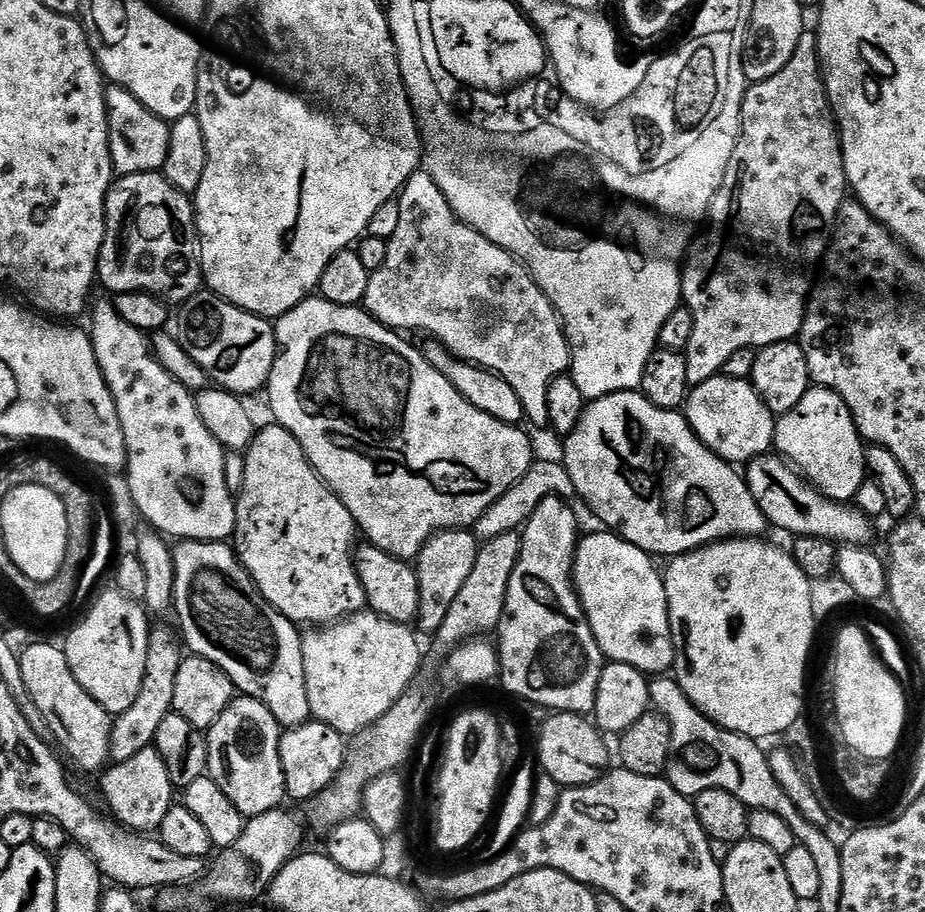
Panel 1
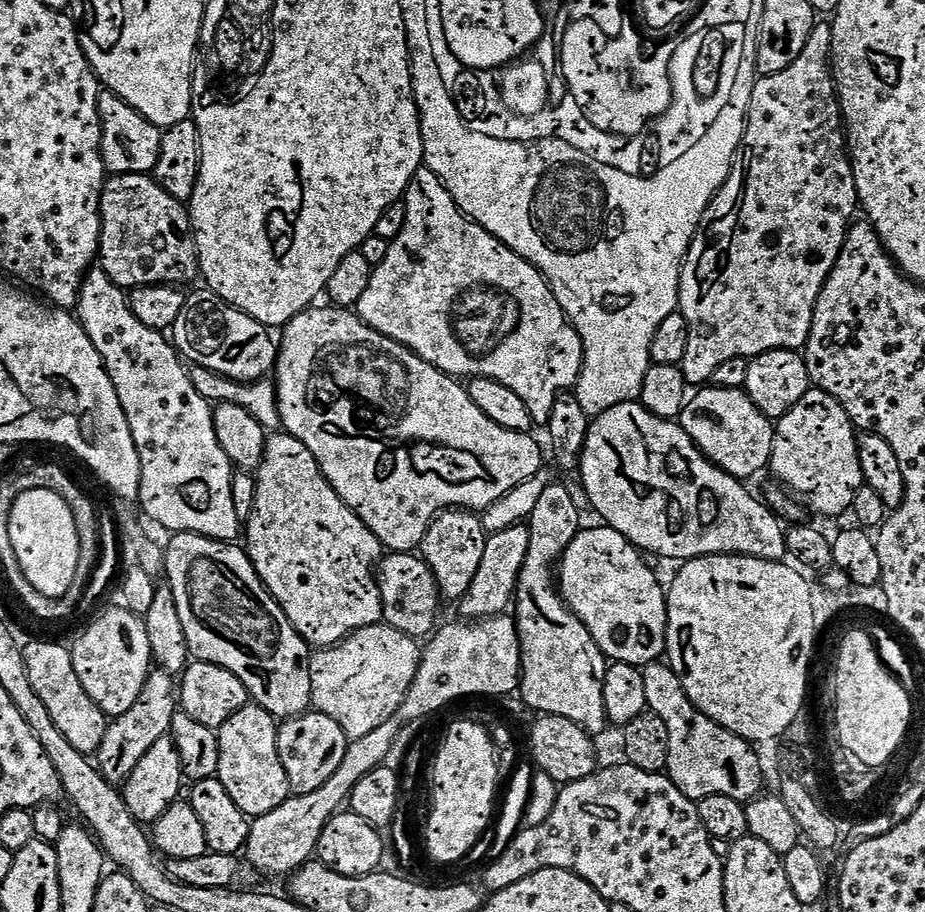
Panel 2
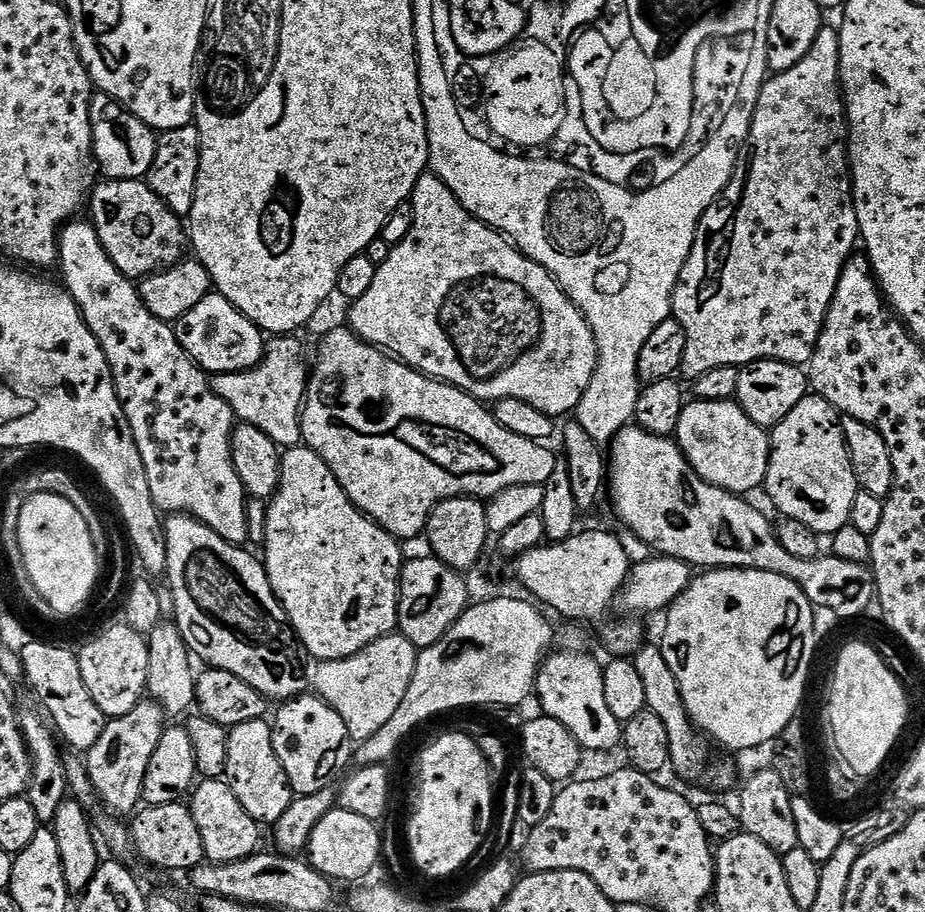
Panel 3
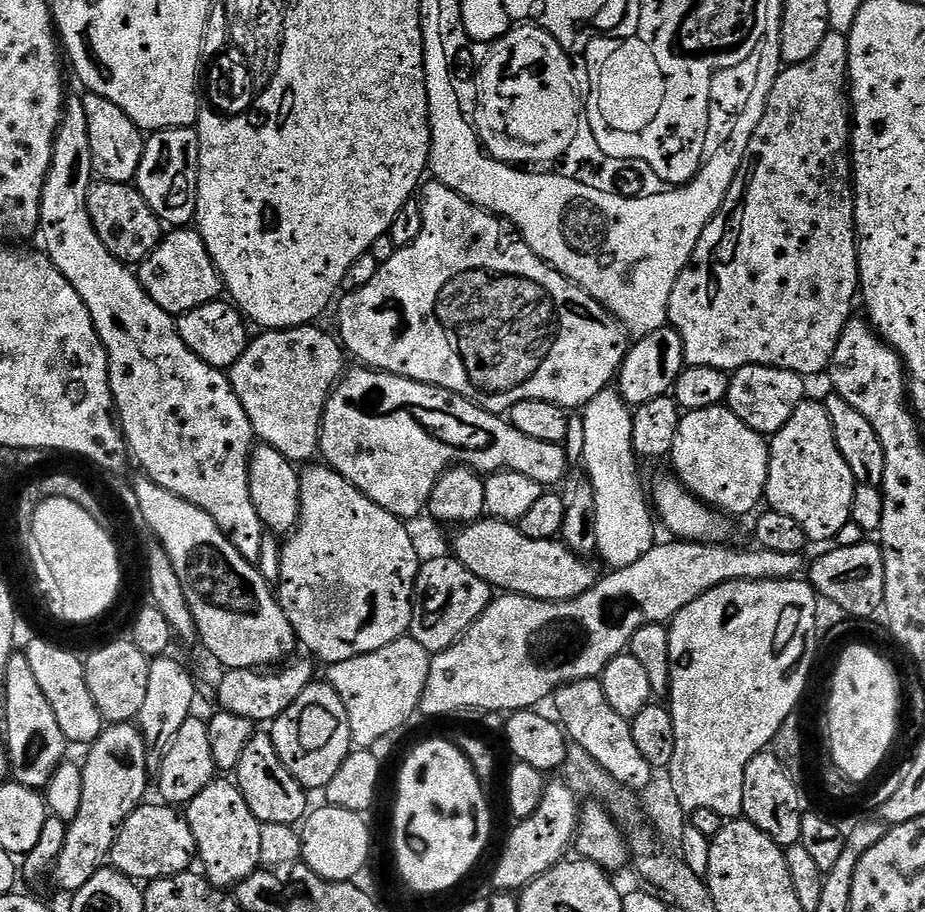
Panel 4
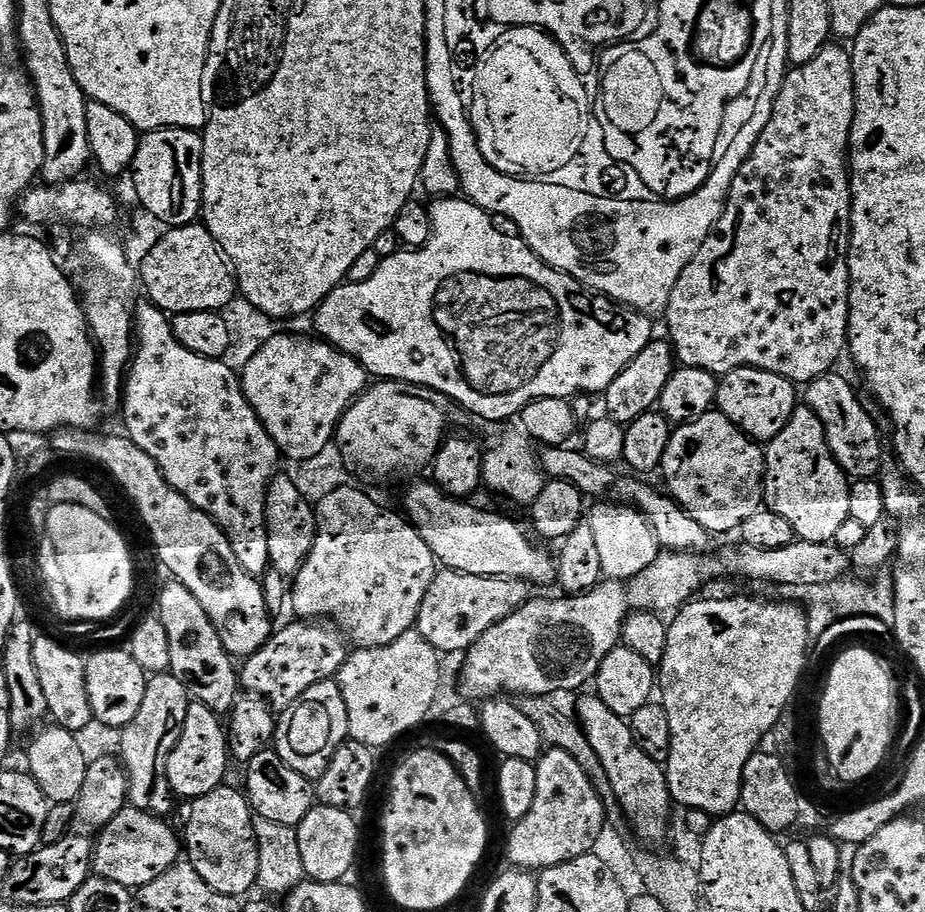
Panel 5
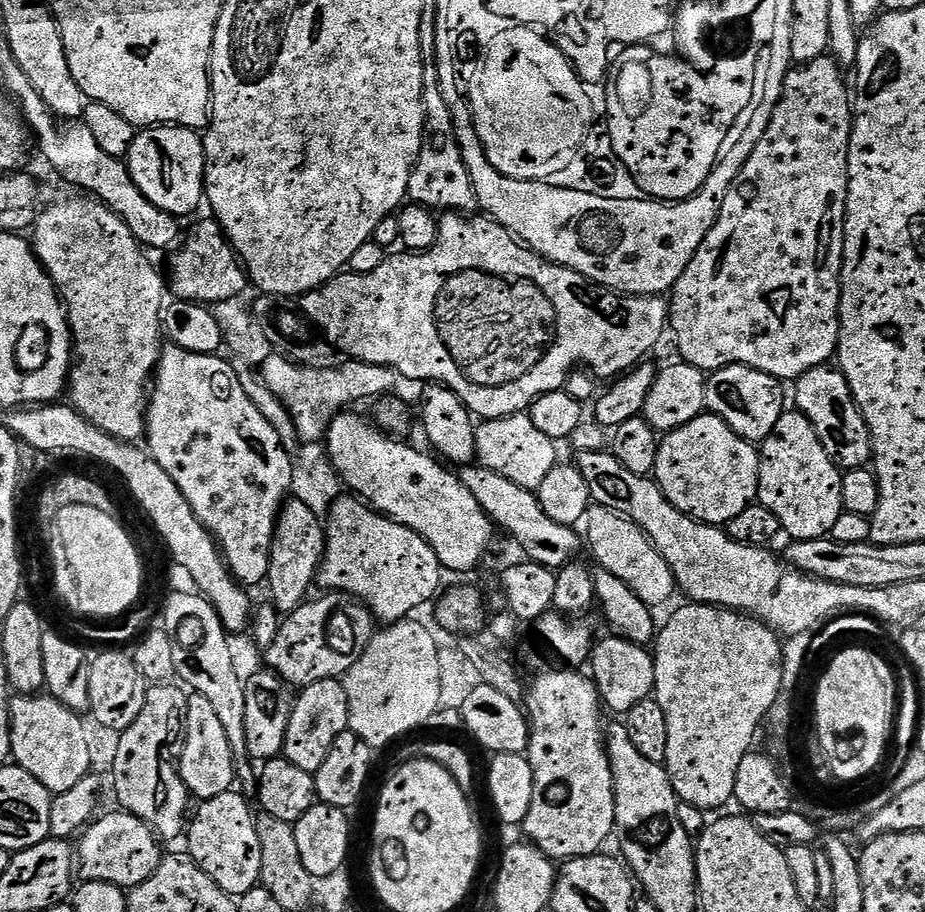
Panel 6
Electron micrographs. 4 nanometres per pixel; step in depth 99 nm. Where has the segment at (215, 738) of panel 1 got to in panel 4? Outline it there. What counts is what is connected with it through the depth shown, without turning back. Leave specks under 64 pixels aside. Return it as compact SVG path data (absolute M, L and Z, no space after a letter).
M257 734L250 738L250 742L246 742L246 750L242 750L242 762L238 762L234 773L234 783L242 798L246 798L246 806L254 810L254 818L258 818L261 824L282 823L296 826L310 811L309 793L301 788L290 770L286 770L282 758L278 758L278 750L274 750L271 735Z

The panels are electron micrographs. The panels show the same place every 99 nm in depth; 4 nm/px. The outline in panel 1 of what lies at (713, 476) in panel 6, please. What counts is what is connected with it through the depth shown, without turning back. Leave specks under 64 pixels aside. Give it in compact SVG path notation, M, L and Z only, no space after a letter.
M723 374L711 376L689 391L682 411L697 438L733 466L747 465L755 456L766 456L773 451L776 417L766 402L762 402L751 379L739 380Z

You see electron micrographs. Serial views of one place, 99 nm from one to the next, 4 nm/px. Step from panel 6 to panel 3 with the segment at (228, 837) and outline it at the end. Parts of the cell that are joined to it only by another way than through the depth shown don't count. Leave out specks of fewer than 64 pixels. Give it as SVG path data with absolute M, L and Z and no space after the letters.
M201 779L190 793L190 807L194 814L194 823L202 834L202 850L205 861L213 864L238 862L247 856L255 856L260 844L261 825L250 814L246 814L242 802L228 785L227 779Z

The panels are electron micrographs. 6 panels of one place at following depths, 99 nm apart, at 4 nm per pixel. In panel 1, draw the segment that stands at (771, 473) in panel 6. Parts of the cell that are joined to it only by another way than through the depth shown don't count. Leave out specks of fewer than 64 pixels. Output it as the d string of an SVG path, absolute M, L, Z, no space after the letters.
M809 387L802 402L798 402L798 406L794 406L794 410L776 417L776 429L772 443L775 451L791 467L799 470L804 479L823 496L829 496L830 499L841 502L855 501L858 486L862 486L862 482L866 478L866 444L860 431L856 428L856 423L846 402L842 402L842 398L838 394L834 394L828 388Z

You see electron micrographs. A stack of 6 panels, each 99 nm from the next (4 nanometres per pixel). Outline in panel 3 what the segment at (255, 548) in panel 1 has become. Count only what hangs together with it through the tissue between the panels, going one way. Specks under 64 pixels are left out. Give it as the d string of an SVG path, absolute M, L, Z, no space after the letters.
M297 446L287 449L280 458L281 482L278 495L267 501L268 513L264 516L264 556L262 563L266 574L270 578L270 586L276 595L276 601L284 607L284 613L288 616L288 621L292 623L292 628L296 631L296 638L300 642L300 647L309 657L313 656L313 661L323 662L326 660L341 660L350 658L358 654L366 646L373 644L379 636L390 636L397 631L400 619L398 618L398 602L400 601L400 575L406 563L406 555L402 549L401 541L391 536L386 529L373 522L369 516L364 515L359 508L352 504L352 499L342 490L338 478L322 462L322 458L313 448L307 446Z

